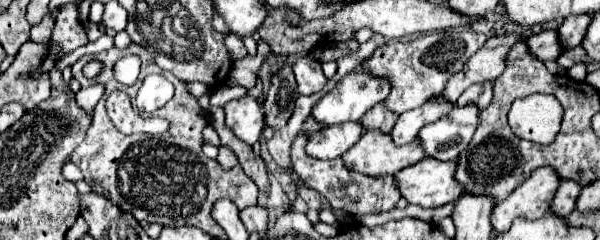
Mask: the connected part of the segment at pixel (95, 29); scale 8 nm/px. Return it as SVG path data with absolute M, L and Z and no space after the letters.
M88 20L88 22L84 24L84 32L86 32L88 40L94 42L94 40L98 40L98 38L104 34L104 24L102 24L102 22L96 24L96 22L90 22L90 20Z

